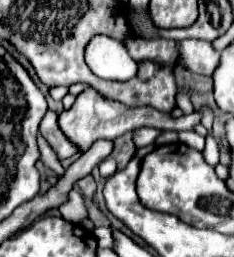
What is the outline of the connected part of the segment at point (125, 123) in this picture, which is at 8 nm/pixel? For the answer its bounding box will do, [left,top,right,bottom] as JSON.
[58,88,202,152]

